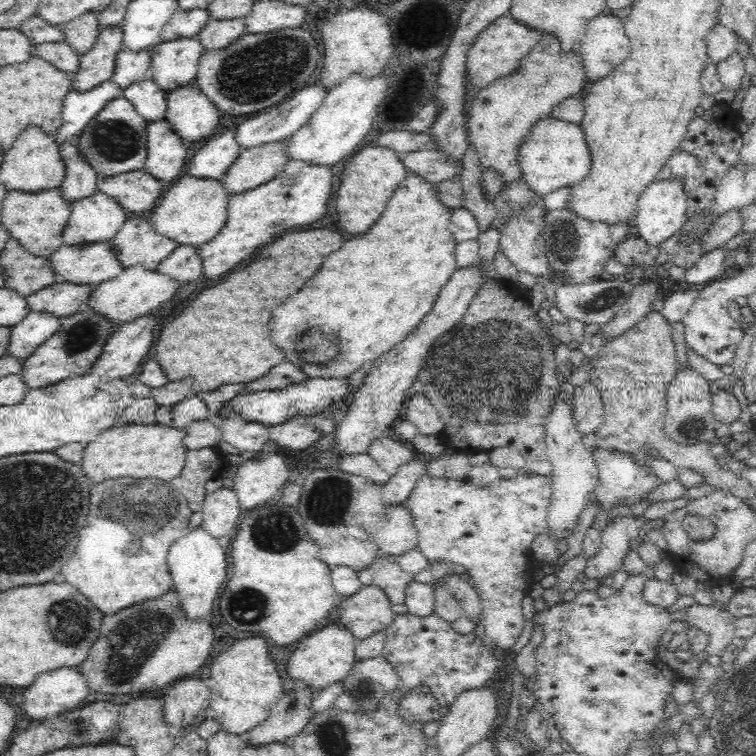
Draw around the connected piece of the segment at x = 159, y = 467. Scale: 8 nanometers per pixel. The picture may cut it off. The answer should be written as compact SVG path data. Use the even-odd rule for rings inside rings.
M120 423L102 431L92 442L85 445L82 468L92 482L102 482L127 476L130 478L154 477L171 481L184 470L187 448L184 447L185 429L161 424Z

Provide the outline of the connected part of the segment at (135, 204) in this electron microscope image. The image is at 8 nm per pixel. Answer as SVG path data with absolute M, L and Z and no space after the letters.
M142 171L126 172L109 178L99 176L98 189L112 196L127 212L152 210L164 193L164 184L152 174Z

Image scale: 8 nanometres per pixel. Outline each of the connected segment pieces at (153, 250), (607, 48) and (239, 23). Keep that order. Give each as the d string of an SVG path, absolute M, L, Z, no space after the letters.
M137 216L126 219L109 242L124 268L138 263L146 269L156 269L179 246L172 238L157 232L150 219Z
M608 12L587 22L579 48L587 76L608 76L630 54L631 42L622 24L622 20Z
M244 18L209 20L208 24L196 35L204 50L226 48L245 34L246 23Z

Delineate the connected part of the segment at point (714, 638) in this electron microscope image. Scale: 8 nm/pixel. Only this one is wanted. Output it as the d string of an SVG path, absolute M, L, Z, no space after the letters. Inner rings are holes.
M699 604L690 606L685 620L692 627L702 629L708 635L713 656L722 657L735 638L737 618L734 618L726 608L712 608Z

